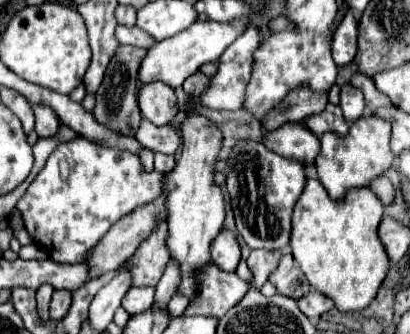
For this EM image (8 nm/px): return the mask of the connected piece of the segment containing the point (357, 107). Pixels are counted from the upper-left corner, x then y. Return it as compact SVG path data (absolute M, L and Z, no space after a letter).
M345 83L341 87L341 103L339 105L343 109L343 117L345 117L347 123L353 123L353 121L357 121L359 117L363 117L367 113L361 91L349 87L349 83Z

